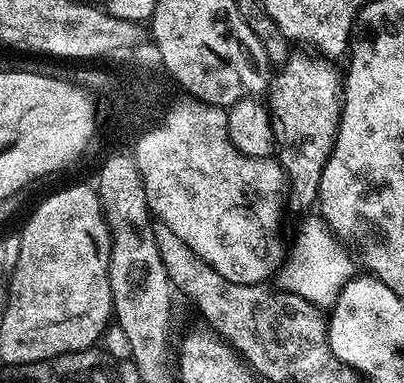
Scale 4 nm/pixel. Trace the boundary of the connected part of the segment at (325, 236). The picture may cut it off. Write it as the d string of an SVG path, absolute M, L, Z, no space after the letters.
M306 214L299 227L299 233L284 262L281 265L277 280L278 286L286 293L299 294L314 305L331 307L338 299L344 285L354 277L356 269L348 251L342 246L342 240L321 218L320 214Z

